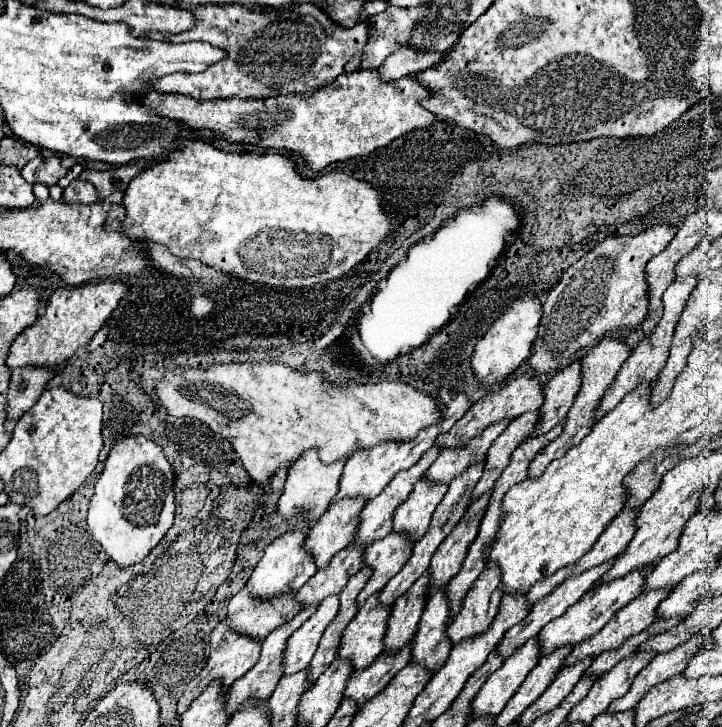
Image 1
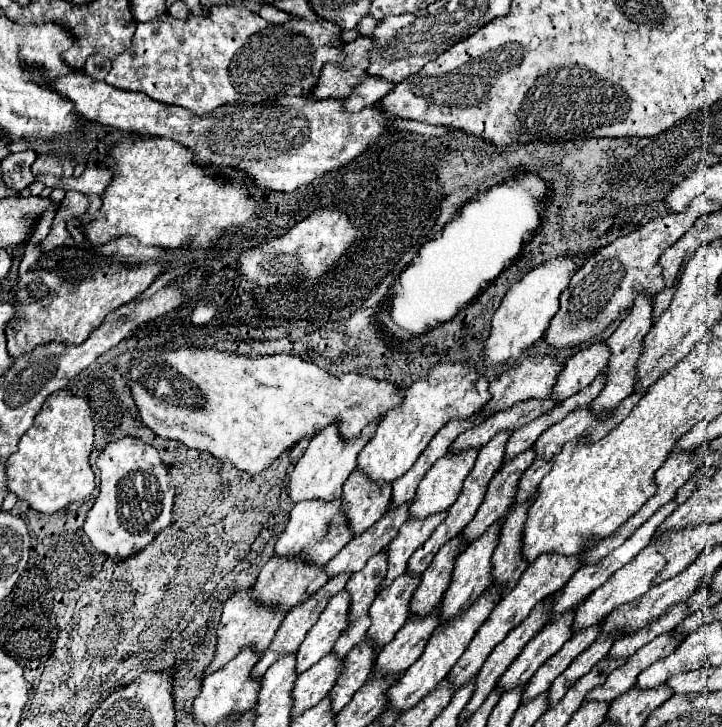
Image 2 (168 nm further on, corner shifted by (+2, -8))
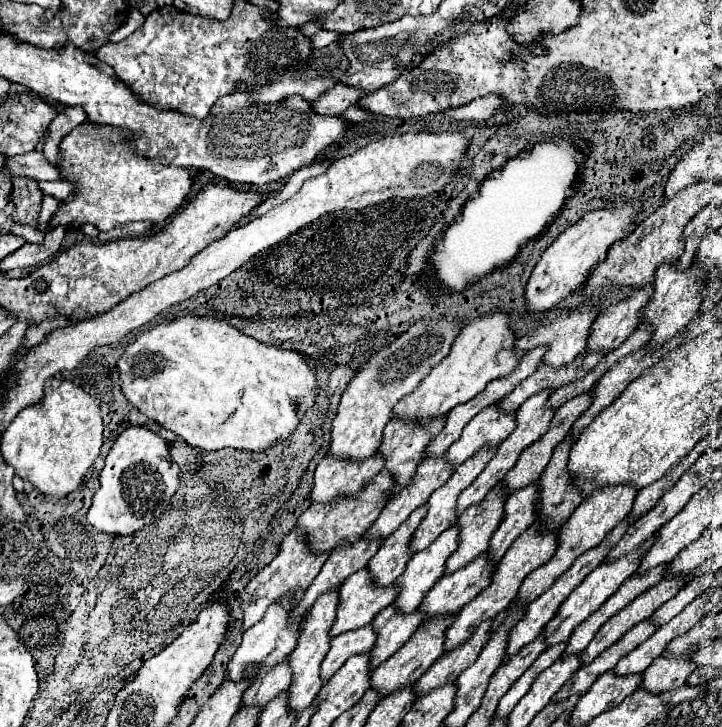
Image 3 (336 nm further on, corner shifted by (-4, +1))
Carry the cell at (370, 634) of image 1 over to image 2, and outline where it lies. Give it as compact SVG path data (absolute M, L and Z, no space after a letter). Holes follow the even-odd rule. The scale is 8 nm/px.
M405 572L391 586L383 588L377 594L369 610L371 628L367 632L375 648L381 648L385 646L385 642L391 642L393 634L397 634L397 630L405 624L405 620L409 618L409 602L419 584L421 584L419 574Z

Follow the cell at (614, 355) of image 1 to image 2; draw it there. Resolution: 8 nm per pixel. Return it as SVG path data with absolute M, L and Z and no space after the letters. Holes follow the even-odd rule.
M639 294L635 298L633 308L629 310L627 318L619 324L619 328L607 338L611 356L609 356L609 368L607 368L607 382L601 390L601 394L591 402L591 410L595 414L601 412L611 412L623 398L627 398L633 390L635 384L639 382L637 376L637 362L643 354L643 338L649 334L649 330L653 328L653 298L649 294Z

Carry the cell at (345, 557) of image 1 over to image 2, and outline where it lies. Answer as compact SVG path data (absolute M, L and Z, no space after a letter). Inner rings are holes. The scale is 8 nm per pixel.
M413 500L409 504L397 506L395 510L385 514L379 522L375 522L369 530L365 530L365 534L353 536L349 540L349 544L333 560L329 560L325 564L325 572L329 576L335 576L335 574L341 574L341 572L363 570L367 560L371 556L379 554L393 540L393 536L397 536L401 524L409 516L409 506L411 504L413 504Z

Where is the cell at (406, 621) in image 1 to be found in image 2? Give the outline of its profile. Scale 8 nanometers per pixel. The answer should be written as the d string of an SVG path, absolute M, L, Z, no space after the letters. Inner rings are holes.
M457 534L437 552L429 568L421 574L421 586L415 590L411 600L411 614L427 614L441 602L445 590L451 584L455 558L461 554L461 550L465 550L465 546L467 542L461 534Z

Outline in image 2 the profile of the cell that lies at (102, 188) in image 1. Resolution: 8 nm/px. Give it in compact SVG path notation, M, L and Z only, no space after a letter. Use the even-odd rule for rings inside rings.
M87 168L83 176L75 178L55 178L55 176L49 176L49 174L39 174L37 180L43 182L45 186L51 186L51 188L61 188L61 190L75 190L75 192L81 192L81 194L103 194L105 190L105 184L109 184L109 178L111 178L111 170L107 168Z

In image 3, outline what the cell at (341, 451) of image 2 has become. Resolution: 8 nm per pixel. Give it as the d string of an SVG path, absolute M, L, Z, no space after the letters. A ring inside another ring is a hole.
M453 317L441 321L423 319L411 325L409 331L397 337L393 343L377 351L369 363L365 363L363 369L351 379L341 395L341 403L331 425L331 445L327 455L347 461L363 461L373 457L375 449L379 447L383 427L391 421L393 405L419 387L431 367L435 367L449 353L457 335L459 327L455 325Z

